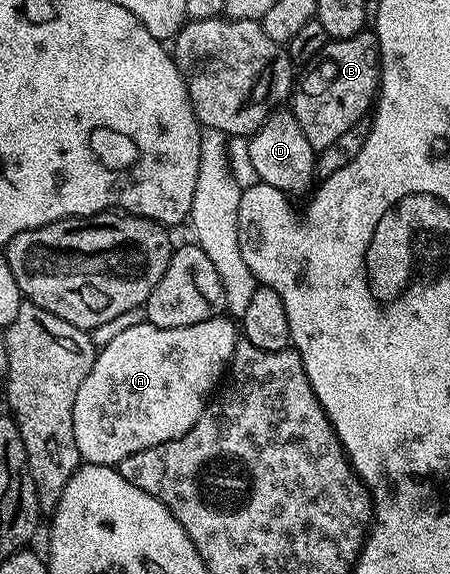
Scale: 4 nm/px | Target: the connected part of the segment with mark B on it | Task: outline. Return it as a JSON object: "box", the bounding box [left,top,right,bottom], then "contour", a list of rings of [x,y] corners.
{"box":[293,31,379,151],"contour":[[[371,31],[358,33],[349,39],[328,40],[326,47],[302,73],[303,78],[300,81],[298,78],[293,89],[295,122],[301,131],[305,131],[305,139],[309,139],[314,149],[322,151],[337,143],[337,139],[341,139],[349,127],[360,124],[368,116],[379,91],[379,41]]]}

